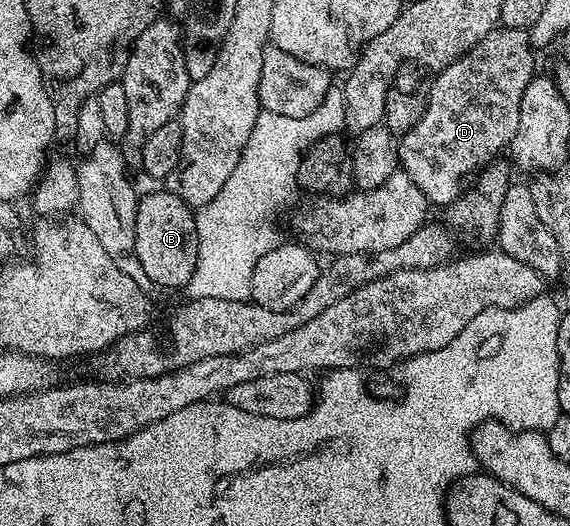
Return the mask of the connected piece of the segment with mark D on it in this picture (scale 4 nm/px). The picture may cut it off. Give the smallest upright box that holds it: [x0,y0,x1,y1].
[399,26,537,206]

